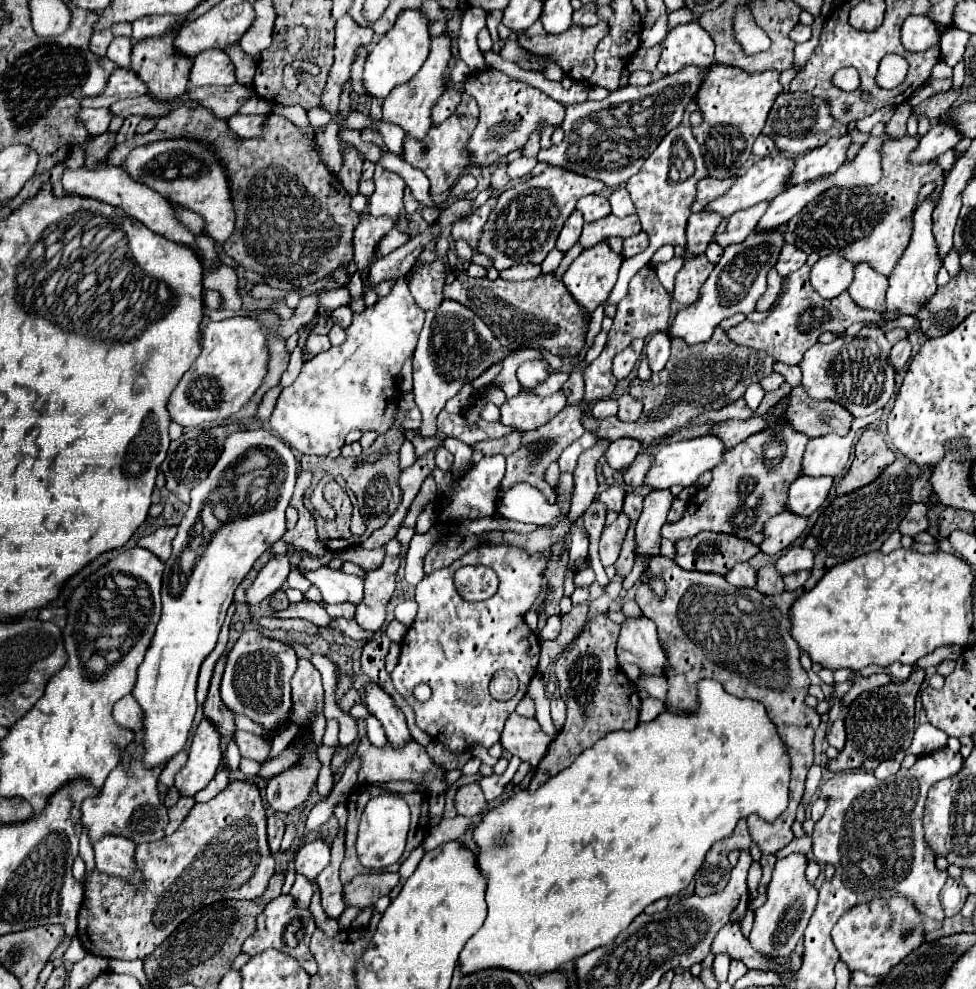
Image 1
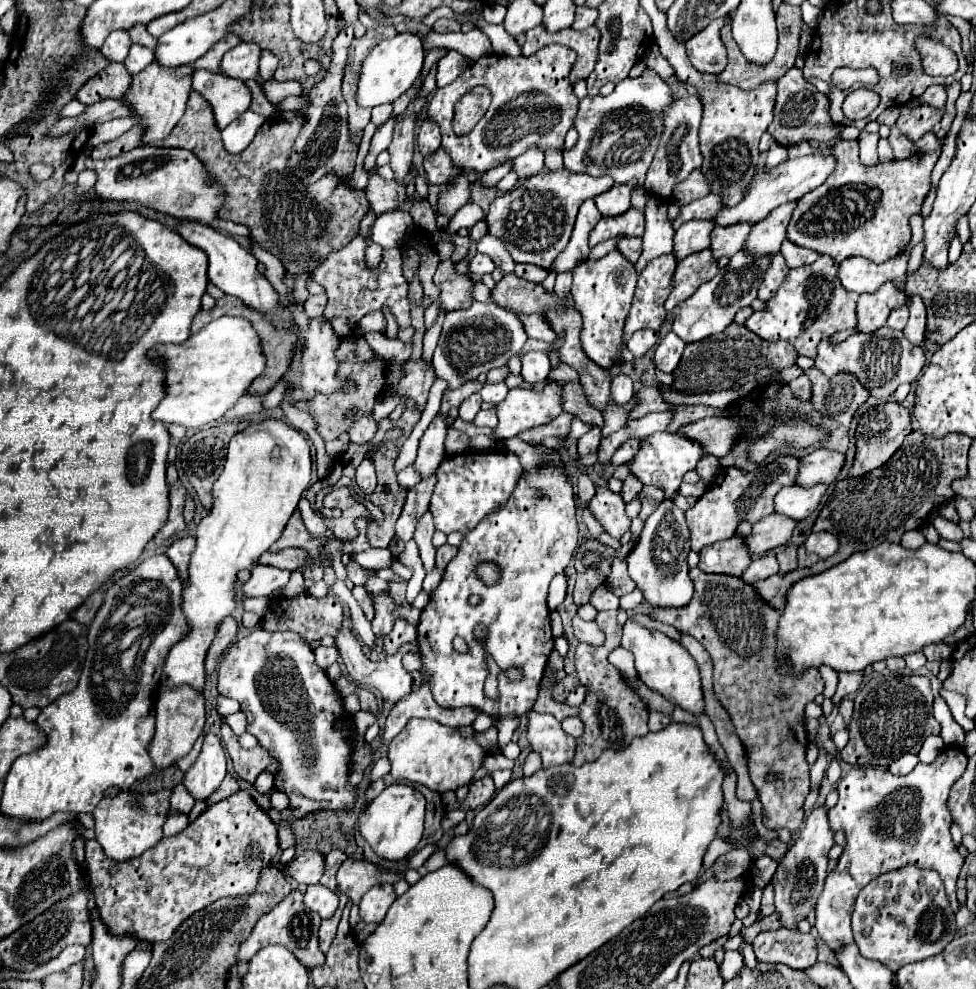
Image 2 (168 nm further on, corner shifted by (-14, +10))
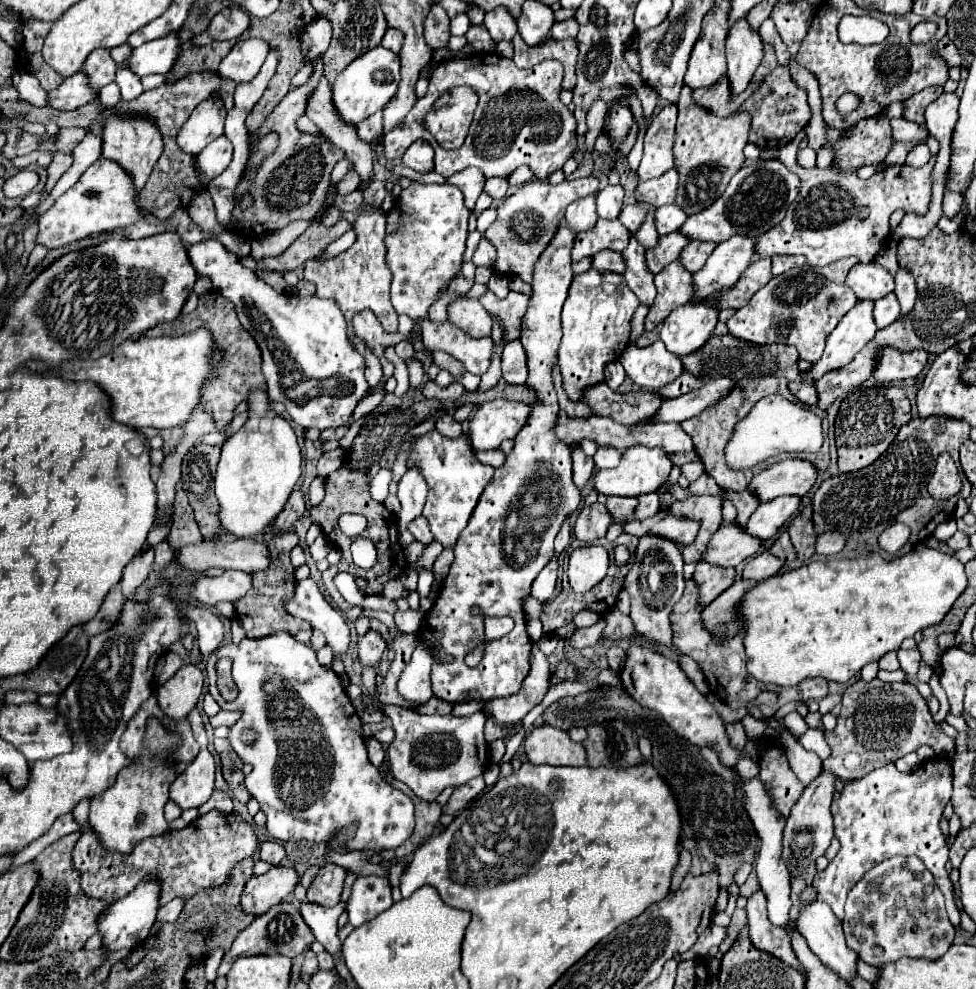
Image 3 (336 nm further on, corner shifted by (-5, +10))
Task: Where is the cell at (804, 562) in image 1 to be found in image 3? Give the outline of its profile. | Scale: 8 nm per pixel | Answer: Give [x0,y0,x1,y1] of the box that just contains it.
[817,531,847,557]

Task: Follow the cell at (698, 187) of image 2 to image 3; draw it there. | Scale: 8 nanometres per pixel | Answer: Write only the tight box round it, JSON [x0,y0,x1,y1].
[635,169,679,207]

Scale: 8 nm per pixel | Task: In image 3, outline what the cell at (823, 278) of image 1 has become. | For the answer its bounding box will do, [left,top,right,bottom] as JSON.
[847,263,895,301]

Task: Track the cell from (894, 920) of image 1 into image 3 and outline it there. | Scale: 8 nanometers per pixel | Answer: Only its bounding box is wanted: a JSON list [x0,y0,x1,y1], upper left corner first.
[843,855,955,967]

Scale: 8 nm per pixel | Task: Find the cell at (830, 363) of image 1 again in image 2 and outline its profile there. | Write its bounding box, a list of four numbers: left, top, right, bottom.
[816,327,924,399]

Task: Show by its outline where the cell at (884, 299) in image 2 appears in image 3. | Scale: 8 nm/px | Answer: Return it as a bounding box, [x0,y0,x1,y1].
[803,301,875,381]

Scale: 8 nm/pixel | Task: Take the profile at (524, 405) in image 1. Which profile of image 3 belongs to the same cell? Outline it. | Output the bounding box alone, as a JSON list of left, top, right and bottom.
[469,399,527,451]

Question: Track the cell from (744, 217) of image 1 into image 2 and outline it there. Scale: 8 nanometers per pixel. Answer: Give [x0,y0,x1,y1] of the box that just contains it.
[710,225,754,259]

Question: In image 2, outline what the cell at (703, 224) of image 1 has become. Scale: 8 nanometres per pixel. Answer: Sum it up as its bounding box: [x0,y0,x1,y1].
[674,219,714,259]

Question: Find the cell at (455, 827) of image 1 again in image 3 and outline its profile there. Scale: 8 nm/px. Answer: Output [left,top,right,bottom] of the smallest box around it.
[301,901,347,957]

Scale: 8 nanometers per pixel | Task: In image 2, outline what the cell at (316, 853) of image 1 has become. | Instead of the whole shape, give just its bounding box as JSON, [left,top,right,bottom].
[288,849,326,885]

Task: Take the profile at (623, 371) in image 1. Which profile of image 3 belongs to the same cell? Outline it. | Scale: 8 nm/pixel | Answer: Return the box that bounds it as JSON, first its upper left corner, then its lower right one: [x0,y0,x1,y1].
[631,305,649,343]

